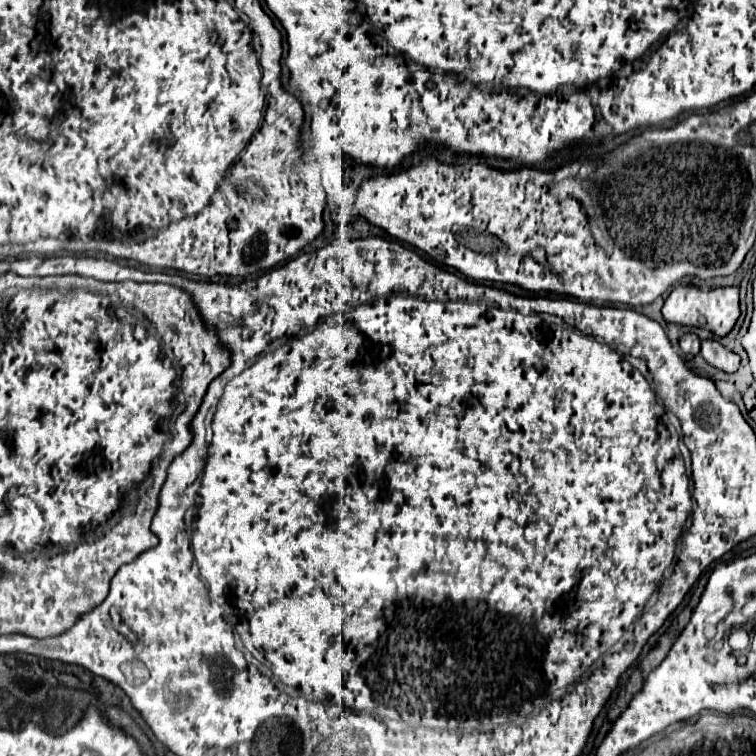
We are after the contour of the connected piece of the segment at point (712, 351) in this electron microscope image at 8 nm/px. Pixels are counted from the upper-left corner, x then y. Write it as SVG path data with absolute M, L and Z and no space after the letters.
M705 339L701 343L701 355L709 365L713 365L721 371L727 371L727 373L737 371L739 363L741 363L741 357L735 351L721 345L717 339Z

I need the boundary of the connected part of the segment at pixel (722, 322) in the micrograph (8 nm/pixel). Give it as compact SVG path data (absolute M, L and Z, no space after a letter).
M677 285L671 295L665 299L663 305L665 321L689 325L689 327L703 327L713 331L717 337L725 337L737 317L739 317L739 289L737 287L715 287L715 289L701 289L699 285Z

